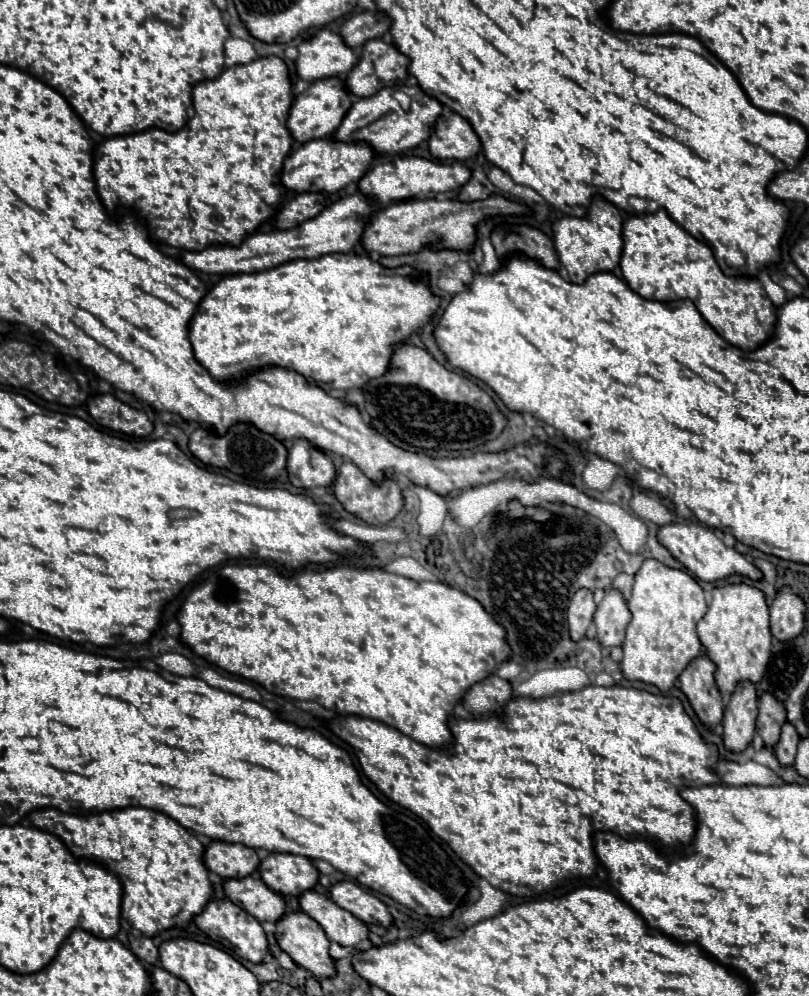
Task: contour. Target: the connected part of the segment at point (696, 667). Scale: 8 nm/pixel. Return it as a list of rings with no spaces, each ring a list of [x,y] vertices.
[[[706,652],[702,656],[688,662],[684,672],[680,674],[680,688],[688,696],[698,718],[714,730],[722,720],[724,712],[724,696],[720,694],[714,680],[716,666]]]

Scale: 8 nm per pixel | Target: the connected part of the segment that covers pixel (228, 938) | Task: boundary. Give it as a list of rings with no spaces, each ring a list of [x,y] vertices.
[[[210,900],[208,906],[204,908],[202,914],[198,914],[194,918],[196,926],[206,932],[212,940],[220,942],[222,946],[230,948],[236,956],[240,956],[242,960],[250,960],[254,964],[260,964],[264,962],[266,954],[268,954],[268,940],[266,940],[266,934],[260,926],[260,922],[250,916],[248,912],[244,912],[240,906],[236,906],[234,902],[230,900]]]

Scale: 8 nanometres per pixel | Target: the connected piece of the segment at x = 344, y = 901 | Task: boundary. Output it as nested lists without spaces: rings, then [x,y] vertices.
[[[350,880],[334,884],[330,896],[340,908],[348,910],[368,926],[390,928],[394,924],[394,918],[386,908],[386,904]]]

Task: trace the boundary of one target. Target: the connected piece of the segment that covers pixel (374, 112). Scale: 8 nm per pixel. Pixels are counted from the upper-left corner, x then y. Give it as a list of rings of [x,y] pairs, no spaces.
[[[392,86],[378,90],[370,98],[358,98],[346,112],[342,124],[334,130],[332,138],[340,142],[366,142],[372,146],[374,156],[394,156],[416,148],[420,142],[428,140],[428,124],[436,120],[442,112],[442,104],[436,98],[430,98],[418,86],[402,86],[402,90],[412,98],[410,110],[404,112],[392,96]]]

